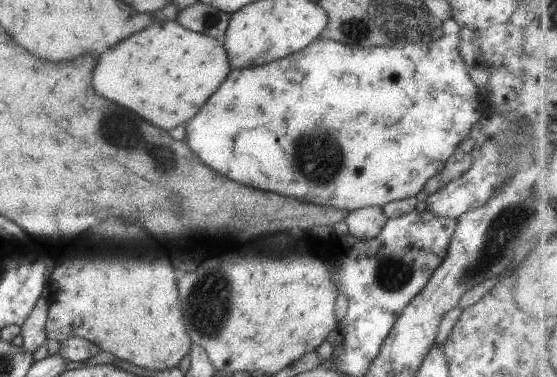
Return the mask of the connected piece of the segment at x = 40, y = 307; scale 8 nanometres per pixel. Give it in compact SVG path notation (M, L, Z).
M46 294L39 295L31 312L20 326L20 335L23 337L22 347L25 352L31 353L45 340L44 326L47 322L48 299Z

